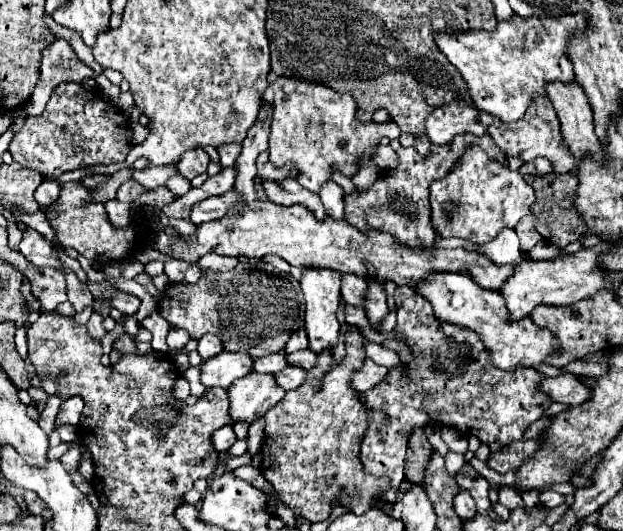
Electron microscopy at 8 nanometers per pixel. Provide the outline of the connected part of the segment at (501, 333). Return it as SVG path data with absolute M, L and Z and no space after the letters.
M460 273L460 277L443 277L430 275L422 279L414 288L417 293L424 295L432 307L438 319L464 325L480 335L486 349L490 351L490 363L500 369L516 369L516 367L534 367L546 361L546 357L558 355L558 337L550 333L548 329L542 329L530 321L530 317L524 317L520 323L510 321L510 315L506 313L506 303L500 293L494 291L482 291L476 287L468 273Z

